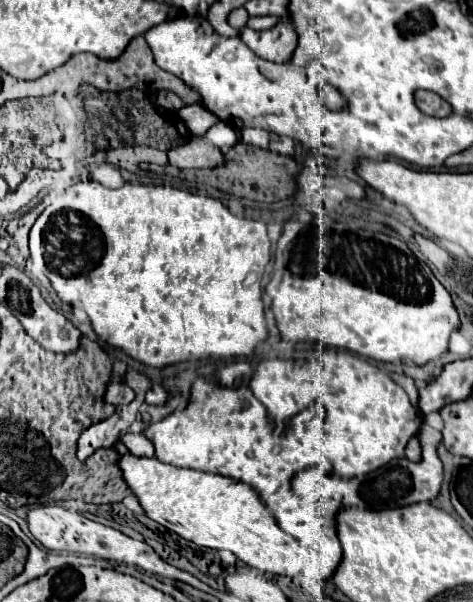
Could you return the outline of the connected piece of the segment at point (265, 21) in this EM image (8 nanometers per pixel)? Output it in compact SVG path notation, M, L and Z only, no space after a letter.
M261 16L261 18L249 18L247 28L251 30L269 30L273 26L277 26L281 20L281 16Z

